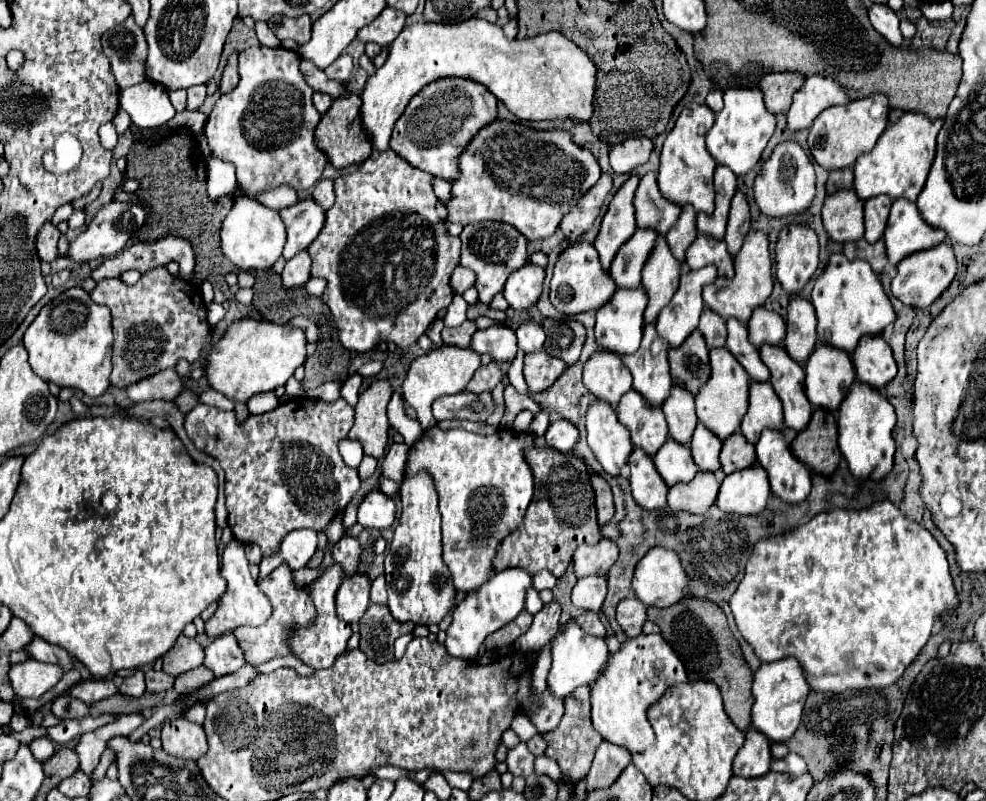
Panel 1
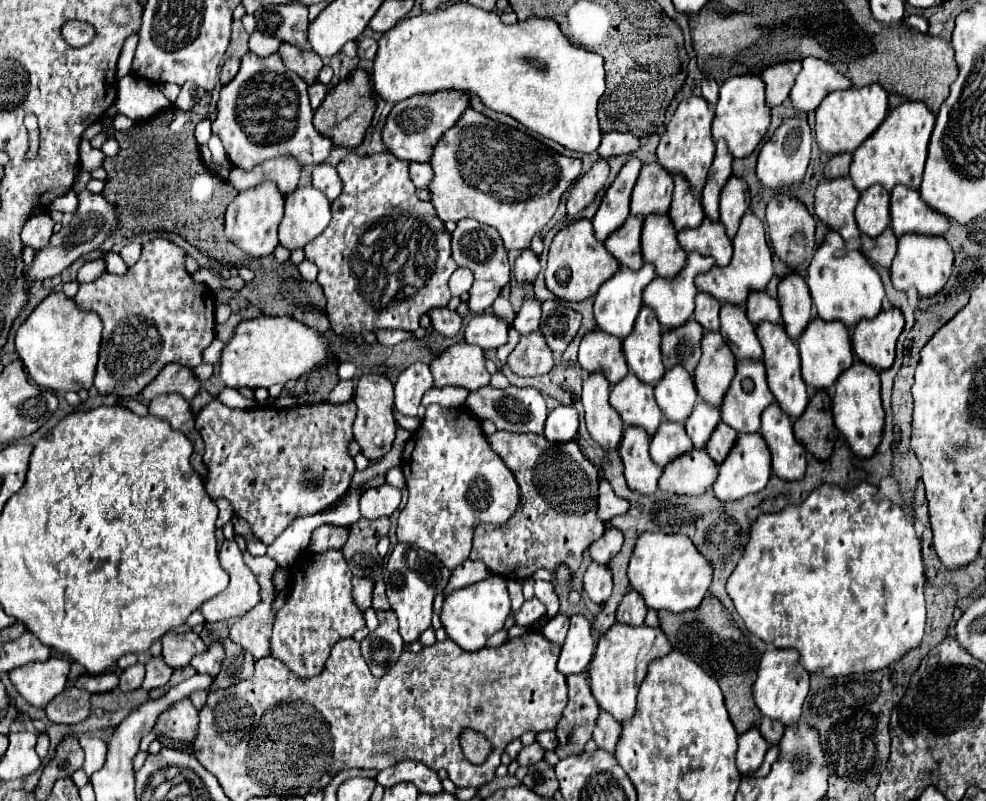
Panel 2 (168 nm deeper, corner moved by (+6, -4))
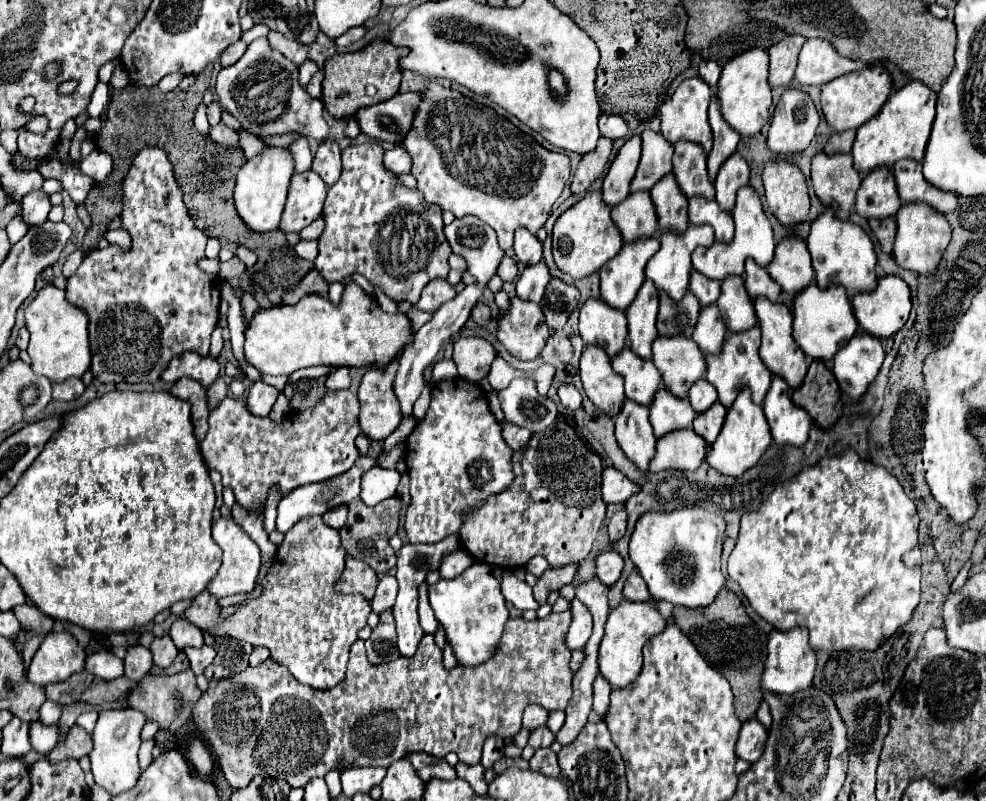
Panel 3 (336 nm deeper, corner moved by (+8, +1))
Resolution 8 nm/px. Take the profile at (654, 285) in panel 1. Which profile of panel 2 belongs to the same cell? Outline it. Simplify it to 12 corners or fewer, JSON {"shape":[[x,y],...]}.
{"shape":[[667,213],[645,217],[643,261],[661,277],[687,261]]}

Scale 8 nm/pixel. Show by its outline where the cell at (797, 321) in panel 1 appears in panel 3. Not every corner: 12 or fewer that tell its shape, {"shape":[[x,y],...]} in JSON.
{"shape":[[787,238],[767,272],[791,300],[813,280],[807,244]]}

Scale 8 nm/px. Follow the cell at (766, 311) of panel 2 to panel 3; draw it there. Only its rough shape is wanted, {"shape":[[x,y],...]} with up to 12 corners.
{"shape":[[745,264],[745,290],[751,300],[777,302],[779,284],[765,268]]}

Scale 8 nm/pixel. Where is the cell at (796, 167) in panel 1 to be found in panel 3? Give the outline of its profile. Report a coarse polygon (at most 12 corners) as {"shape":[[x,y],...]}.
{"shape":[[785,90],[767,148],[779,158],[811,144],[819,114],[803,90]]}

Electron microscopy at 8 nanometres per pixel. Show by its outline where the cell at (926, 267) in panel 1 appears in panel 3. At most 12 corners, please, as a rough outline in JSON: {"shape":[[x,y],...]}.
{"shape":[[927,204],[895,216],[895,262],[919,276],[937,270],[951,228]]}

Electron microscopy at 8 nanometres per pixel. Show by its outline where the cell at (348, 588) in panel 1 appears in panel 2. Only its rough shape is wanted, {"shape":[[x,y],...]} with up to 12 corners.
{"shape":[[353,577],[353,593],[359,607],[369,609],[373,581]]}

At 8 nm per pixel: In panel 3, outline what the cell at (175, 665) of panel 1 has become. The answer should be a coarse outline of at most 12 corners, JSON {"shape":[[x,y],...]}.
{"shape":[[175,620],[169,636],[183,650],[203,646],[201,628]]}

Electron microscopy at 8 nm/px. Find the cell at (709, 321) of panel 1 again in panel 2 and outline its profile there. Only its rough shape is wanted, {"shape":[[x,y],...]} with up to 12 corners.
{"shape":[[699,291],[693,319],[705,331],[719,331],[721,303]]}

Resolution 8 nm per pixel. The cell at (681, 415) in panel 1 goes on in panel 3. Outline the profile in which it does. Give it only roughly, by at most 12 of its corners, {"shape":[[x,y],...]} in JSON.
{"shape":[[657,338],[653,364],[665,388],[685,398],[705,376],[689,338]]}

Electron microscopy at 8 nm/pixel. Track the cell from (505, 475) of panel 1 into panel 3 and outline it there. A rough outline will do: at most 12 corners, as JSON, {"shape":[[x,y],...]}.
{"shape":[[437,382],[407,438],[407,540],[459,534],[513,484],[483,390]]}

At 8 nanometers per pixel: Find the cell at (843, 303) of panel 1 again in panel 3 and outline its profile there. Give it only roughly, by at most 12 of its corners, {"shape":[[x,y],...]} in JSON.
{"shape":[[825,210],[807,248],[817,286],[877,288],[873,242]]}

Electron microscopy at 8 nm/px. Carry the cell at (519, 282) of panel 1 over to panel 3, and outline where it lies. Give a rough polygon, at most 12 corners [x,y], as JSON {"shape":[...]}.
{"shape":[[529,230],[515,232],[515,258],[525,266],[543,258],[541,242]]}

